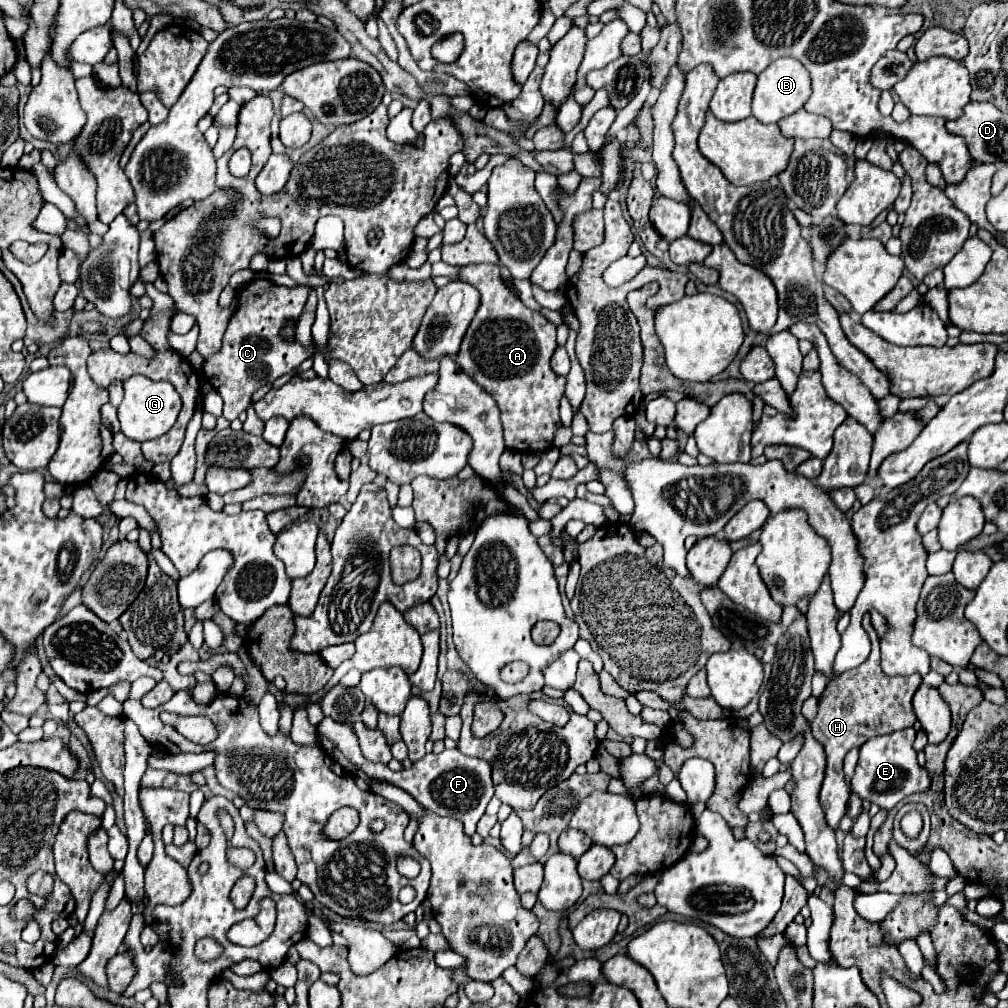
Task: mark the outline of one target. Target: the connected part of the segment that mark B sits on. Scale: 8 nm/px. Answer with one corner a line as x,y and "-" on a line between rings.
779,58
757,76
757,86
753,94
753,116
763,124
779,122
781,118
801,110
809,96
811,96
811,78
803,64
795,58

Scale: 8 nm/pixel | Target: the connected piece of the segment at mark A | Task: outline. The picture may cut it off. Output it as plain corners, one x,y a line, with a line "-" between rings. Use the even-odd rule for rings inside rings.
497,264
463,266
459,280
473,284
481,292
481,306
465,334
457,364
495,398
501,410
505,446
519,452
545,452
553,446
555,432
561,426
559,400
567,382
549,366
557,348
555,324
541,312
527,308
503,284

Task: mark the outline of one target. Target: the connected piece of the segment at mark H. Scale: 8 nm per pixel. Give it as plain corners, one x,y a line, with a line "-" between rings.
869,614
863,616
863,626
865,632
871,638
871,656
857,668
843,672
837,680
833,680
819,702
819,712
815,720
811,722
811,732
817,738
817,742
825,748
827,754
827,768
825,768
825,778
821,784
819,792
819,802
825,812
827,824
835,830
841,822
841,818
847,812
847,800
849,800
849,788
843,778
843,760
845,754
855,748
865,744
869,738
879,736
879,734
889,734
895,730
903,730
915,724
915,712
913,712
913,694
921,686
921,676
887,676
881,672
879,664
879,638
871,626

